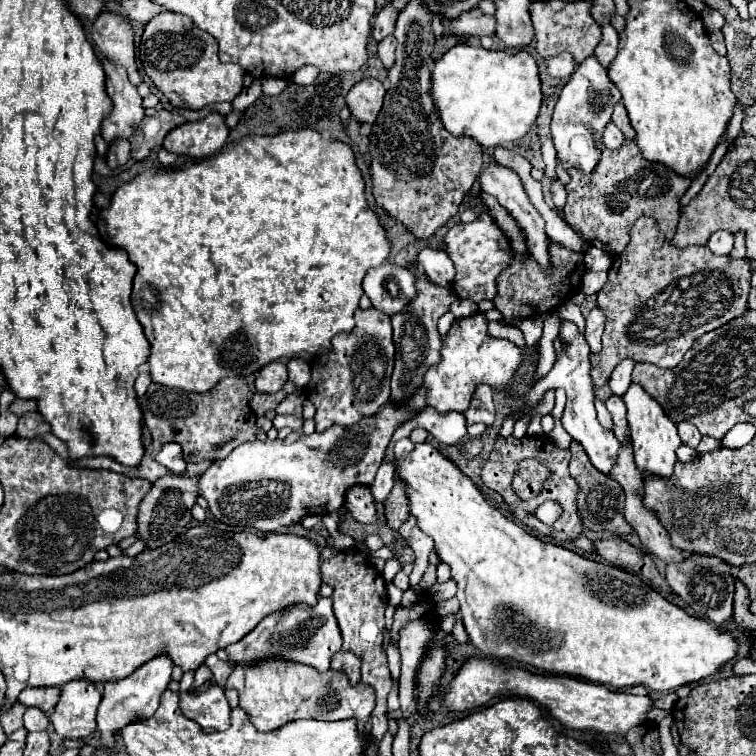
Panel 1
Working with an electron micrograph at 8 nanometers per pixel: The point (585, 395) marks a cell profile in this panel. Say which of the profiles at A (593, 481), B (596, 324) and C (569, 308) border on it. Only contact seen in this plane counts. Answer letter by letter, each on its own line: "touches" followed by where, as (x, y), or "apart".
A: touches (589, 458)
B: touches (587, 343)
C: touches (574, 323)

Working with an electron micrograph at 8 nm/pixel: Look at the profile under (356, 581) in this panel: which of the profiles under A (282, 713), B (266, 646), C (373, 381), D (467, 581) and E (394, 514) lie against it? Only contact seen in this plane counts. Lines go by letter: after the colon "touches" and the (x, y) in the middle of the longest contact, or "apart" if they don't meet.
A: touches (375, 701)
B: touches (337, 623)
C: apart
D: apart
E: apart

